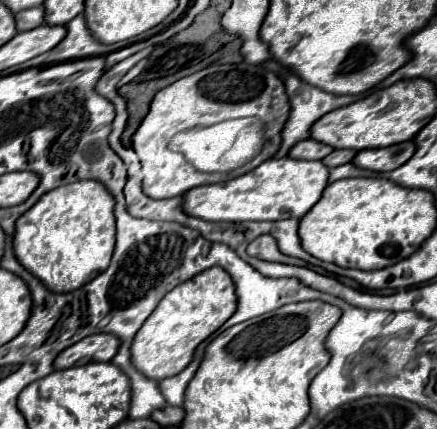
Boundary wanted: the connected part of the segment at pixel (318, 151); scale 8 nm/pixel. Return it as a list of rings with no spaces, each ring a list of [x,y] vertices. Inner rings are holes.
[[[304,139],[290,149],[290,157],[294,157],[294,159],[324,159],[330,151],[332,151],[332,147],[316,141],[316,139]]]

